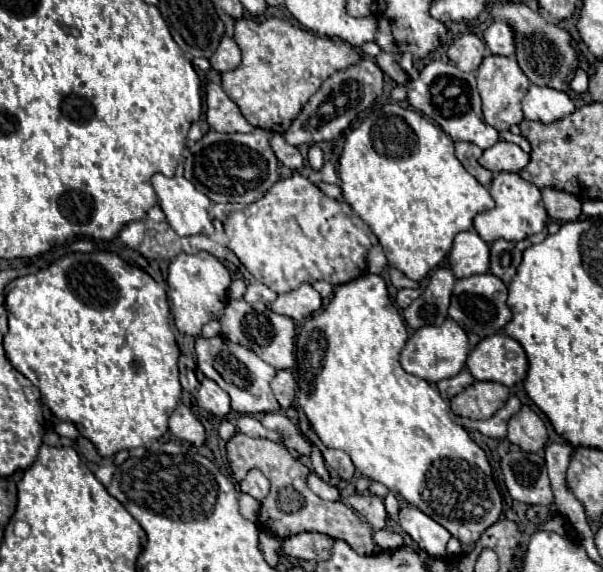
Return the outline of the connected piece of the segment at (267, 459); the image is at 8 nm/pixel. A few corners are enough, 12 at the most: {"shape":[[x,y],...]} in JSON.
{"shape":[[237,432],[235,476],[271,482],[259,528],[279,538],[319,532],[373,552],[371,526],[307,488],[311,470],[283,444]]}

